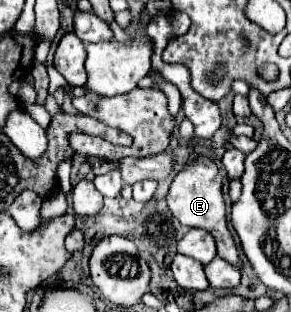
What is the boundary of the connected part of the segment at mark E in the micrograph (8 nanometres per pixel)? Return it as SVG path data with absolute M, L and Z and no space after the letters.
M198 157L196 163L186 165L172 181L170 191L166 195L168 207L172 215L186 227L198 227L214 235L216 245L218 245L218 257L226 259L234 267L242 267L242 261L238 257L238 249L234 243L232 233L226 227L226 205L222 197L222 181L218 179L218 167L214 165L212 159L208 157Z

